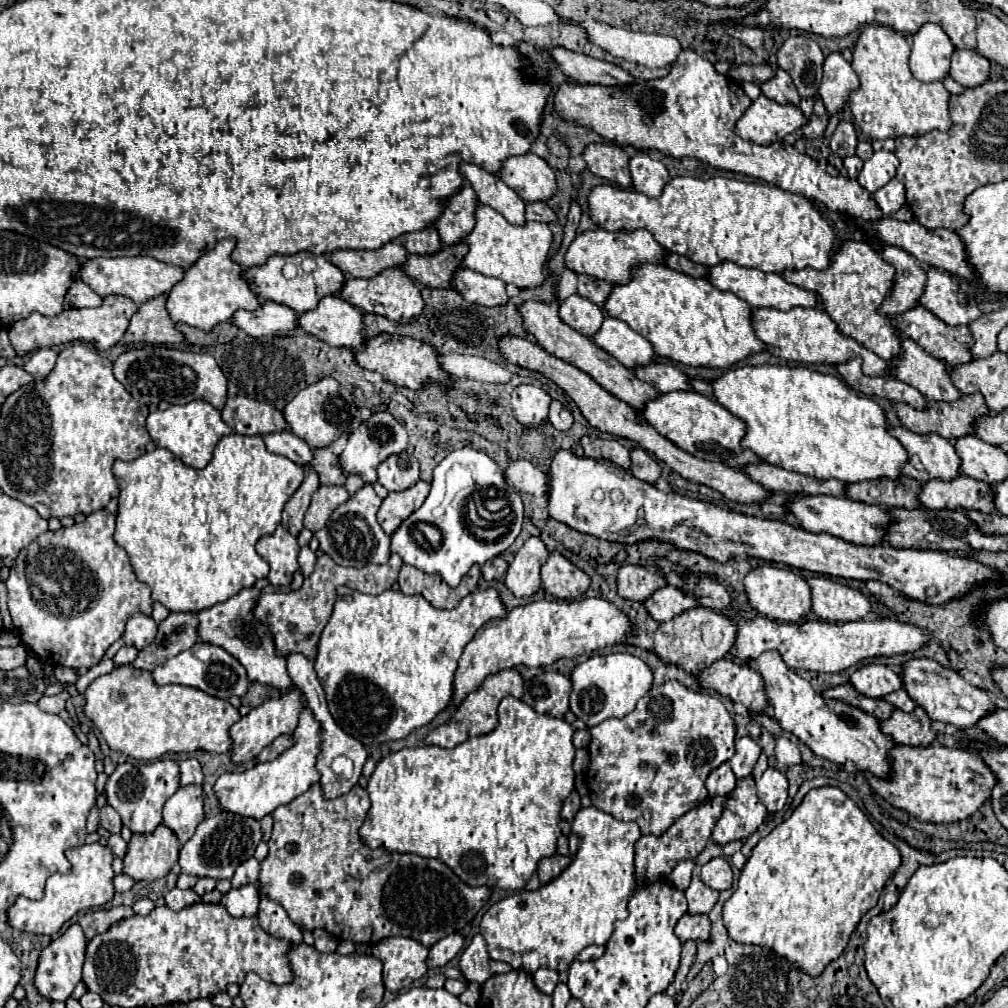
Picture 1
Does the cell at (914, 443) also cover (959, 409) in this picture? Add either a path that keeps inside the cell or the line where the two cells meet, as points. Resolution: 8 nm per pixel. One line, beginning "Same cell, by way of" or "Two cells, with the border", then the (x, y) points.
Two cells, with the border (902, 426), (916, 434), (937, 433), (938, 436), (953, 441)

